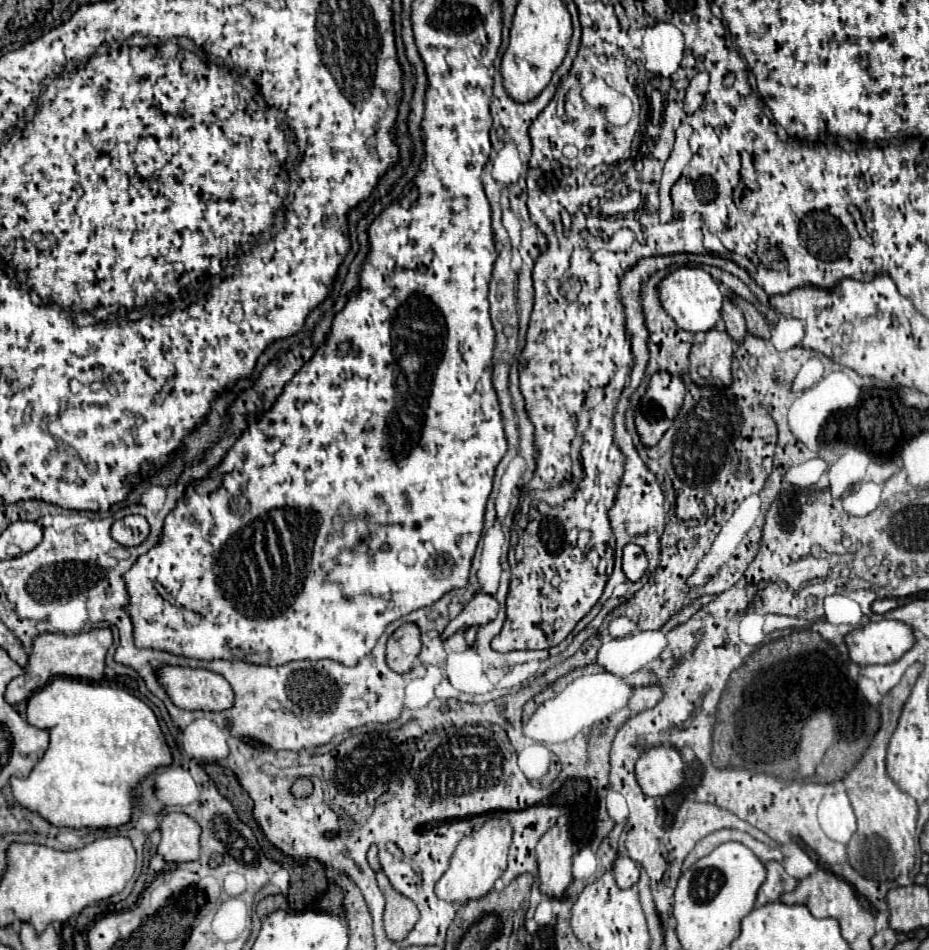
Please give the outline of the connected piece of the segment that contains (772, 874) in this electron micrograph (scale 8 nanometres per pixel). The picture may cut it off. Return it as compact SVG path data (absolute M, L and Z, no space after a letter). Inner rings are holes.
M769 861L765 867L767 867L767 881L757 891L757 905L767 905L771 901L777 901L783 893L789 893L797 887L797 879L787 875L781 863Z

